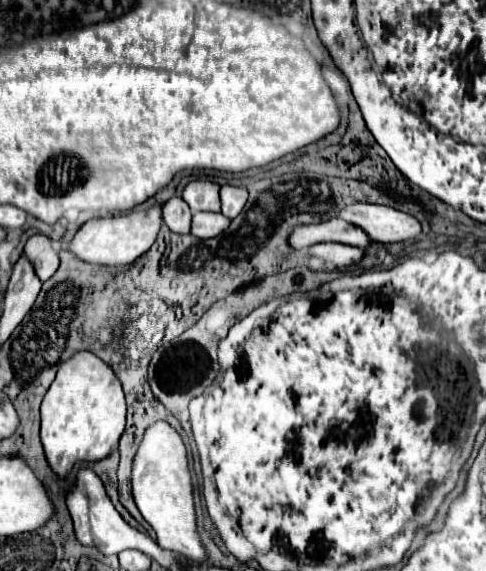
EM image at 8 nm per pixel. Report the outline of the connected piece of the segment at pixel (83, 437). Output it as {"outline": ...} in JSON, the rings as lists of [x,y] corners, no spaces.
{"outline":[[[77,352],[57,370],[41,404],[41,440],[57,476],[71,472],[75,462],[101,460],[125,430],[125,394],[115,372],[93,352]]]}

